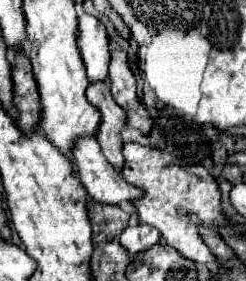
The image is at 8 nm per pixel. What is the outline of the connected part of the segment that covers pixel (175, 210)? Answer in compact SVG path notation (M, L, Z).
M123 143L123 157L125 163L121 167L121 175L127 183L143 189L143 197L135 201L135 211L139 223L153 225L165 237L167 245L179 251L183 257L195 263L209 263L215 261L209 247L205 247L197 225L187 217L187 213L197 213L197 217L211 225L213 229L225 223L219 205L219 185L213 175L201 165L181 165L175 155L163 153L153 147L145 147L141 143Z

